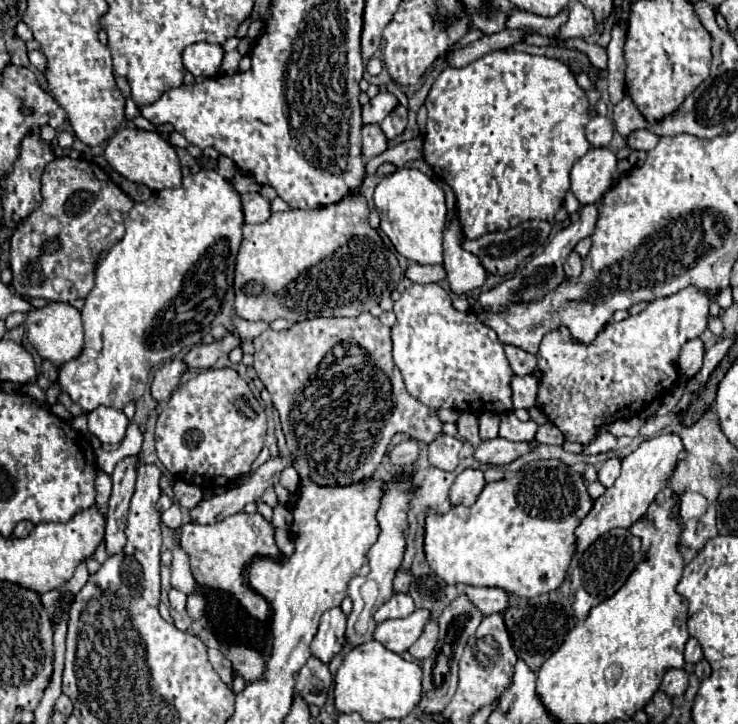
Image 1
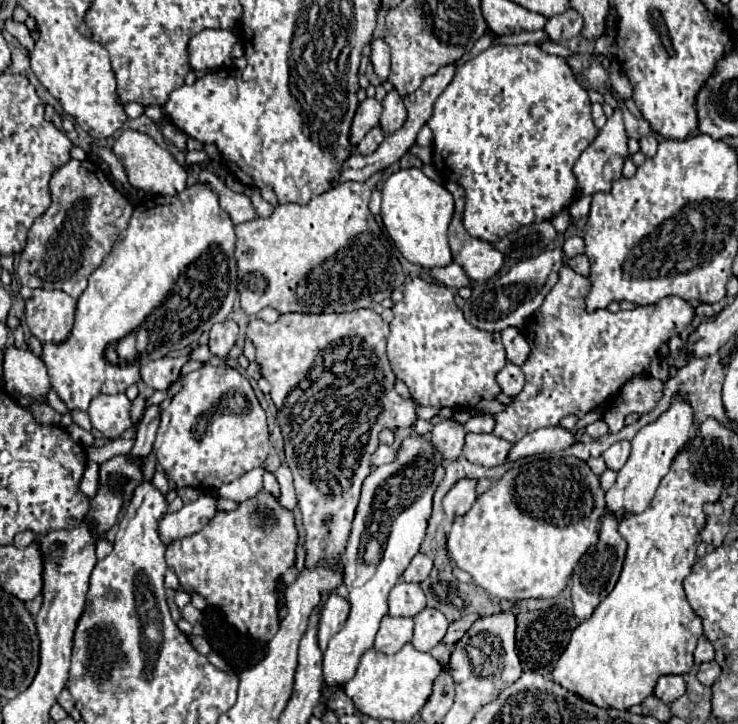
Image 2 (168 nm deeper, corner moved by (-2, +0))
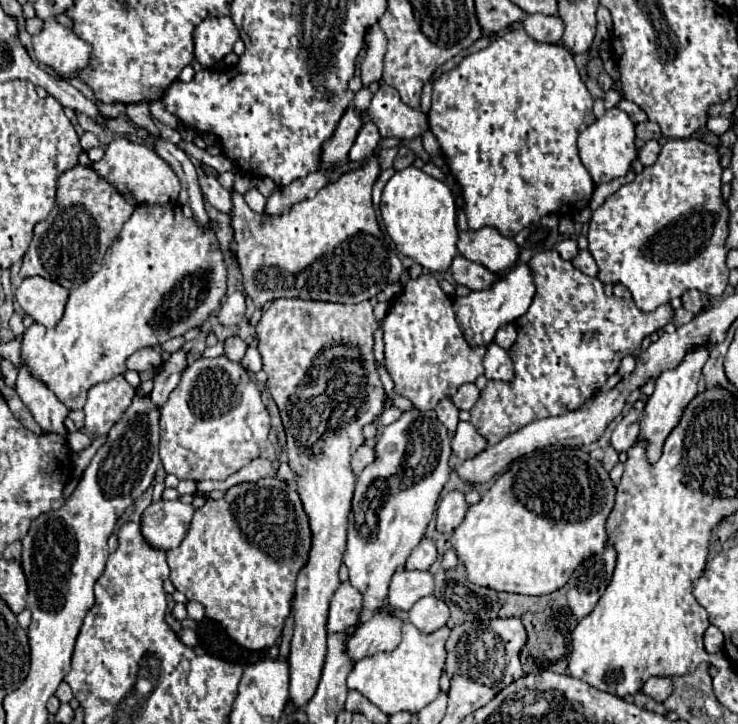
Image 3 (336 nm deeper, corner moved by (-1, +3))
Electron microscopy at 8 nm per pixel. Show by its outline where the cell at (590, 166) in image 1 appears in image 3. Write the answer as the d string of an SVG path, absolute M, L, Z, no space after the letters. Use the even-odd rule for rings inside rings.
M619 108L607 110L601 118L597 118L587 130L579 134L579 156L583 166L589 170L595 184L611 182L615 178L621 178L629 172L631 162L637 158L635 148L635 124L633 120Z

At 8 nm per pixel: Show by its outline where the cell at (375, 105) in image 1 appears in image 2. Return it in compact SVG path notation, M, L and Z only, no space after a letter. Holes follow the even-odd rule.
M372 97L360 103L352 121L352 131L350 131L352 145L356 145L372 127L380 123L380 115L382 115L382 103L378 99Z

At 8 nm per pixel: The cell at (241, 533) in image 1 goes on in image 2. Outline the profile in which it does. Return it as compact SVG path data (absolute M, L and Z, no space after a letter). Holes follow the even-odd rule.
M262 491L254 499L240 503L236 511L218 511L216 517L198 533L190 537L176 539L166 549L166 563L172 567L180 579L180 585L186 591L200 593L210 605L216 605L224 611L226 619L242 633L250 633L260 641L270 641L278 631L278 593L276 585L284 571L294 563L296 555L296 527L290 511L282 509L276 499L270 499L270 493Z

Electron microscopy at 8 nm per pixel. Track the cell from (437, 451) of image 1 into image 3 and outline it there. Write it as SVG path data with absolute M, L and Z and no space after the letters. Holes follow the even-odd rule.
M443 398L443 400L439 400L439 404L435 406L435 412L437 412L437 418L447 426L449 434L453 434L455 428L457 428L457 424L459 424L459 418L457 418L459 410L457 410L455 404L451 402L451 398Z

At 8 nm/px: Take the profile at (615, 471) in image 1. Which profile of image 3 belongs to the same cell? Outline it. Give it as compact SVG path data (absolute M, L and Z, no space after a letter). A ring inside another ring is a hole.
M637 400L633 404L633 408L629 410L629 414L623 416L623 420L617 424L617 428L613 430L613 436L611 436L611 444L617 452L629 450L633 446L633 442L637 440L639 430L641 430L643 414L645 414L645 402Z

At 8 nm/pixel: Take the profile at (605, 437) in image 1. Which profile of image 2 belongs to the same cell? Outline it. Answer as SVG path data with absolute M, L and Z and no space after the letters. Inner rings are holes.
M634 377L626 387L622 387L622 395L614 401L614 407L608 407L604 413L604 421L608 425L608 433L618 433L624 425L626 415L642 415L656 407L662 399L664 381L654 377Z

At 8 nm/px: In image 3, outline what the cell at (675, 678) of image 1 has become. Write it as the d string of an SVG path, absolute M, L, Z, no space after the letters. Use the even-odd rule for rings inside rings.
M649 678L643 684L641 692L651 696L657 702L663 702L673 692L673 682L671 682L671 678Z

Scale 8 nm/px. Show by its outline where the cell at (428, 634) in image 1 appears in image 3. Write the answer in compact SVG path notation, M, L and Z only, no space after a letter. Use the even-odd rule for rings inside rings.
M423 596L409 610L409 620L425 634L435 632L437 628L447 624L449 606L443 600L435 598L435 596Z

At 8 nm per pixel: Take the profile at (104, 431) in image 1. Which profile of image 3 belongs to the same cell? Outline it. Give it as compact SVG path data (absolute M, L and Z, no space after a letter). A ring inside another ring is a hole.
M123 376L91 386L83 408L85 430L95 436L107 436L109 428L121 418L121 412L129 408L133 396L135 388Z

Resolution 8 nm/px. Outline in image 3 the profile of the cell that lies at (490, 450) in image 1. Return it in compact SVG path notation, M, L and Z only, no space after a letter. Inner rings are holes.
M459 422L453 438L451 438L451 450L457 458L467 460L477 456L481 450L487 448L487 440L473 428L469 422Z

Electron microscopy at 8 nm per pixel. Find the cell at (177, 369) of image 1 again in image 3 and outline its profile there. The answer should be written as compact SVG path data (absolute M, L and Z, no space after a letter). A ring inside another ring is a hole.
M141 348L137 352L133 352L125 366L129 370L137 370L137 372L143 372L143 370L151 370L151 368L157 368L159 364L163 364L163 358L153 350L153 348Z

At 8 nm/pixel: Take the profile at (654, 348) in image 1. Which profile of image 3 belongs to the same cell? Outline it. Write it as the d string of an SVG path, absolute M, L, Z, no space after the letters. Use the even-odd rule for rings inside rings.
M555 250L535 254L529 260L529 270L533 274L537 292L527 314L515 320L517 340L509 348L509 356L513 360L513 380L489 380L489 384L481 390L479 400L469 410L469 422L489 444L497 444L507 434L517 432L533 420L561 416L565 412L581 408L589 398L593 398L593 394L597 394L605 386L607 378L617 372L621 358L633 354L635 348L639 350L645 336L653 334L673 320L673 308L669 304L659 306L655 312L641 312L633 300L605 296L599 278L585 276L581 270L573 268L571 262L561 260Z

